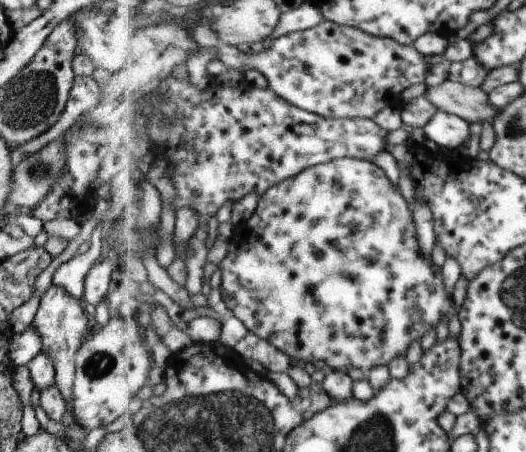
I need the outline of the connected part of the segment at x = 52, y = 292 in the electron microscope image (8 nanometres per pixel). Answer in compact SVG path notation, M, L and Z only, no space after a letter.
M50 284L40 296L40 303L31 325L40 338L40 352L48 356L54 368L54 385L66 403L71 403L74 381L74 354L81 346L81 335L91 330L91 322L83 312L79 300L71 297L63 288Z

